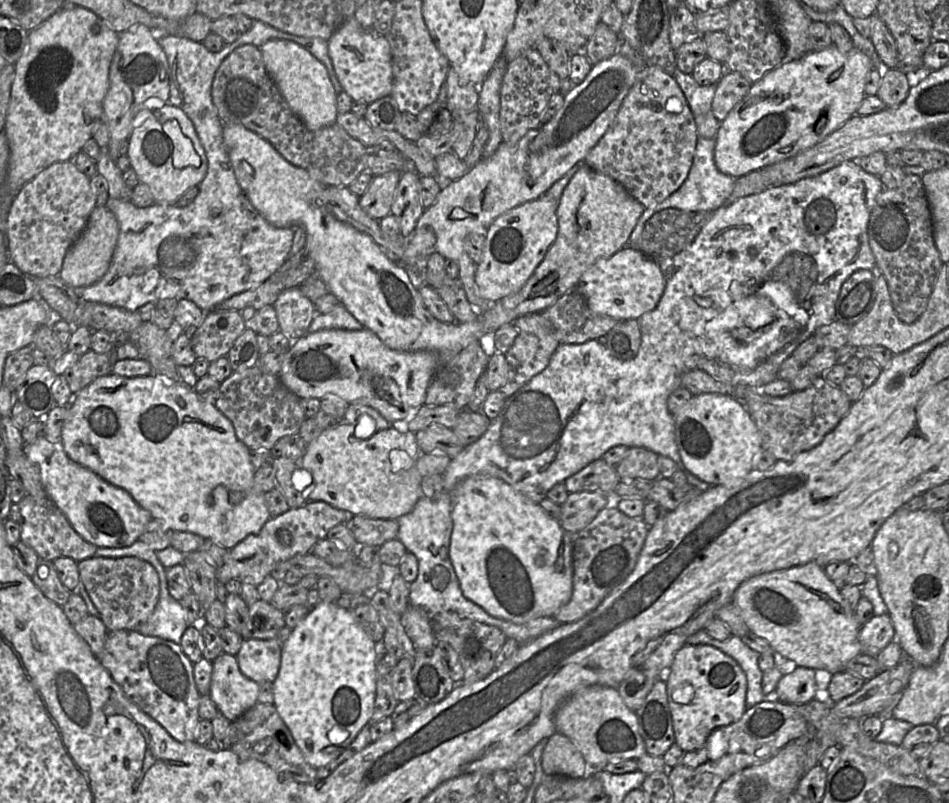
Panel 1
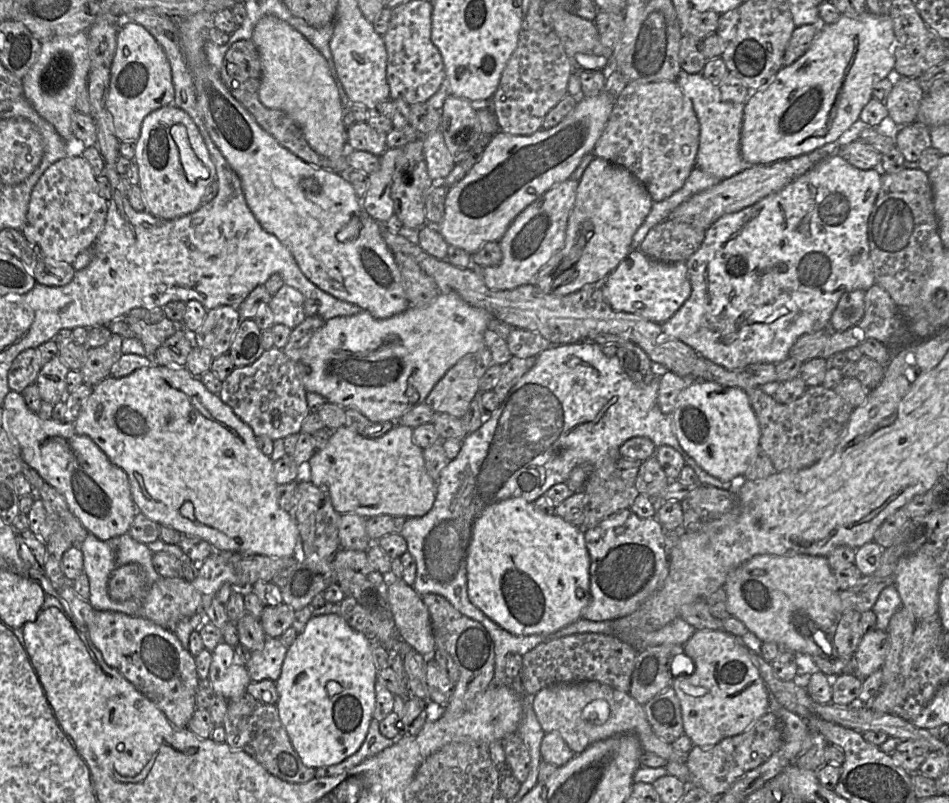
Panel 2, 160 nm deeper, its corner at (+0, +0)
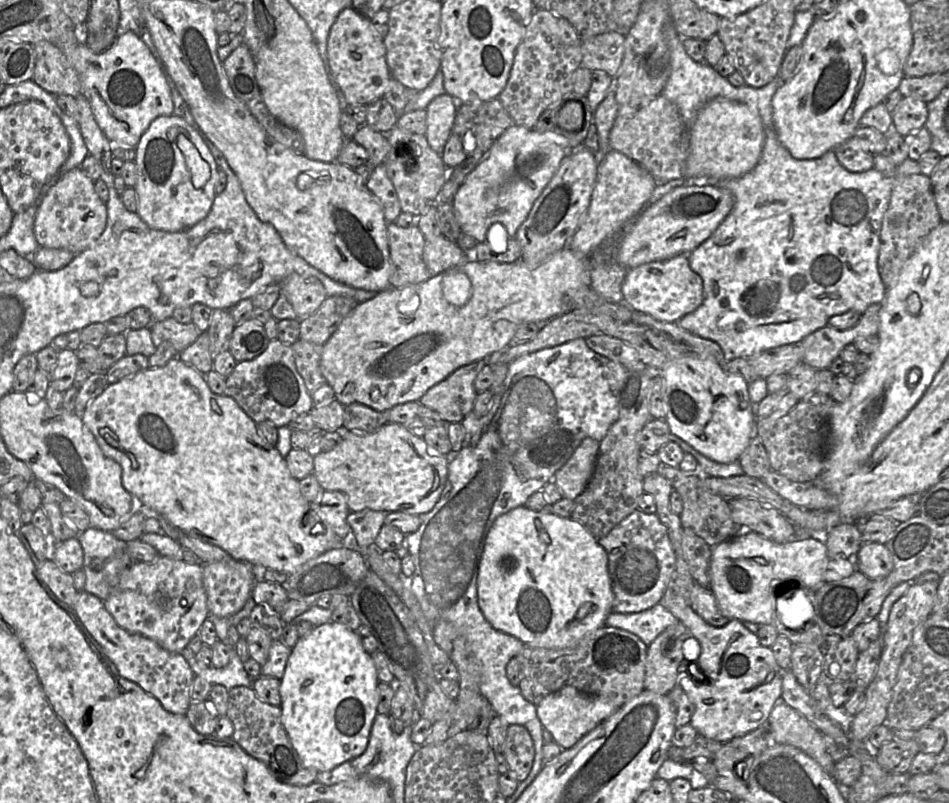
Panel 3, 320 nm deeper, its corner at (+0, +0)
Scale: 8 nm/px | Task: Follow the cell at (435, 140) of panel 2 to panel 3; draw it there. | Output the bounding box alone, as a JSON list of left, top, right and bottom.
[426,93,456,154]

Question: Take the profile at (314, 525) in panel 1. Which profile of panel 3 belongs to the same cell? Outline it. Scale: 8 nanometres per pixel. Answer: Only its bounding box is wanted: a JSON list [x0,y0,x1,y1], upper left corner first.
[103,555,210,653]

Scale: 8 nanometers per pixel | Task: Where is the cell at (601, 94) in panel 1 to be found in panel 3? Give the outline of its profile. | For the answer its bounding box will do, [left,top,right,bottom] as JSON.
[453,125,572,243]

